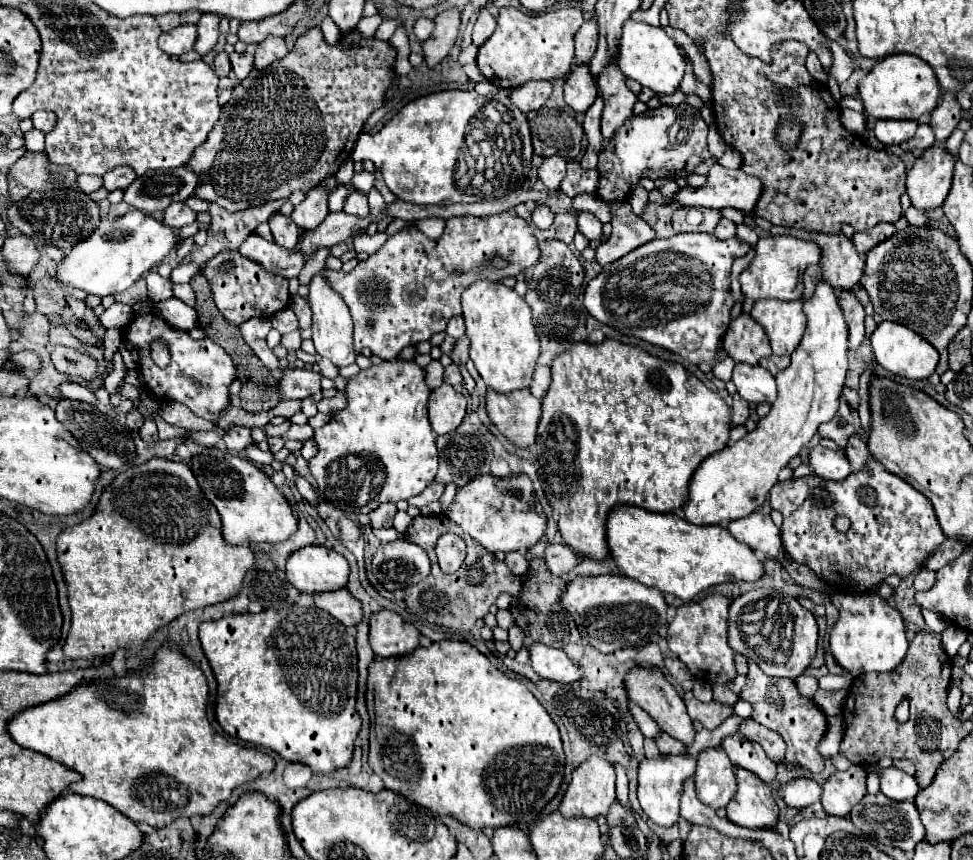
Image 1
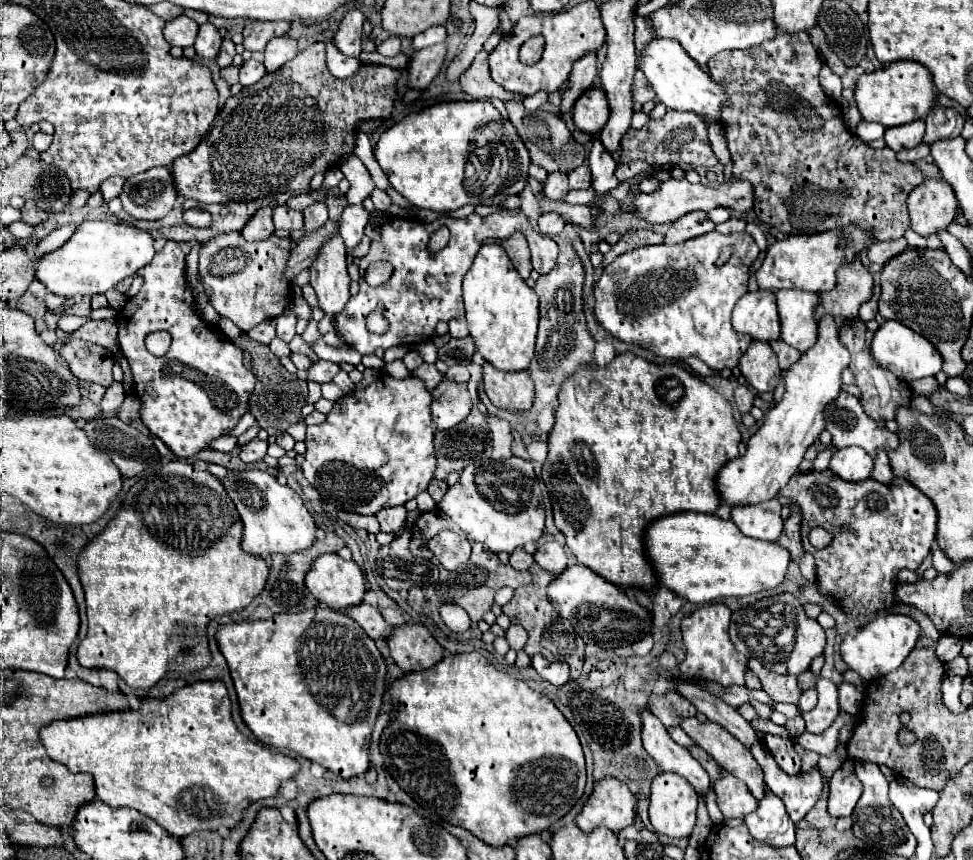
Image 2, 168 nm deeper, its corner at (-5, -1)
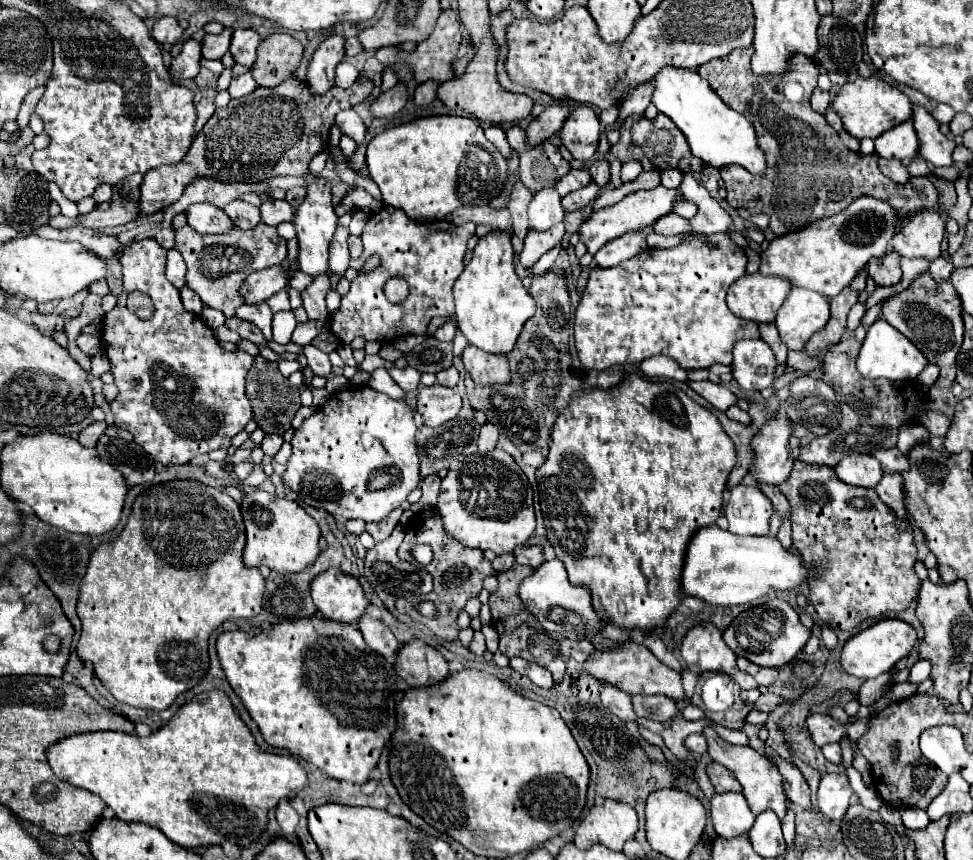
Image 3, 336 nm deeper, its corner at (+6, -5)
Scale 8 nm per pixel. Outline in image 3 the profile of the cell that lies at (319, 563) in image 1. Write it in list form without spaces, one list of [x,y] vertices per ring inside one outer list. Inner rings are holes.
[[[330,568],[312,580],[310,596],[314,606],[330,620],[354,624],[368,606],[358,580],[342,570]]]

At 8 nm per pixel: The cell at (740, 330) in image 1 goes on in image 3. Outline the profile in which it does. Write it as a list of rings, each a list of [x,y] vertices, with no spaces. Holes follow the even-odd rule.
[[[746,274],[736,280],[726,296],[732,314],[756,324],[772,324],[792,284],[780,276]]]

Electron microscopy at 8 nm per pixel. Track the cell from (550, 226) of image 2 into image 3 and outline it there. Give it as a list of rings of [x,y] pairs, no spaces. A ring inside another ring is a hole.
[[[562,222],[552,226],[552,228],[548,228],[548,230],[544,230],[544,232],[536,232],[536,230],[530,228],[526,238],[524,238],[524,250],[520,254],[522,266],[524,268],[532,268],[544,252],[554,248],[562,240],[564,234],[565,225]]]

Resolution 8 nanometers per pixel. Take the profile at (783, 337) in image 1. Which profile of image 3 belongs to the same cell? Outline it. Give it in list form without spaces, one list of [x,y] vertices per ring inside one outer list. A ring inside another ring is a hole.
[[[792,288],[778,310],[776,328],[788,350],[804,350],[808,338],[830,318],[830,304],[818,292]]]

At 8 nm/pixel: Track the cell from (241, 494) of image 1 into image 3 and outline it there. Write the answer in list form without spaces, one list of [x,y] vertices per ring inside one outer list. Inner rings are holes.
[[[258,490],[256,502],[250,502],[250,494],[242,496],[242,520],[246,526],[246,546],[244,546],[244,564],[246,566],[268,566],[276,572],[302,572],[310,566],[320,554],[318,538],[320,528],[312,516],[308,516],[298,502],[272,496],[264,490]]]

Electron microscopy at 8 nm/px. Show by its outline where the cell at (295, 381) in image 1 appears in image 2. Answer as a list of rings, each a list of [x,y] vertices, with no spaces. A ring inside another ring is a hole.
[[[317,360],[317,362],[313,362],[313,366],[309,368],[309,380],[315,380],[315,382],[319,382],[319,384],[331,382],[339,372],[341,372],[341,368],[339,368],[337,362]]]

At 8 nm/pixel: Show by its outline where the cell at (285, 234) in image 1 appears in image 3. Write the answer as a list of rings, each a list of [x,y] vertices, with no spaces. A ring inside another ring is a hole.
[[[266,200],[260,206],[262,222],[268,226],[278,226],[282,222],[292,222],[294,208],[286,200]]]

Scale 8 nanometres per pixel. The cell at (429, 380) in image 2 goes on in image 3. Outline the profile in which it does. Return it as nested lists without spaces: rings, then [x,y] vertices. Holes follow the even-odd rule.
[[[406,366],[406,368],[390,368],[388,372],[404,392],[416,392],[418,390],[422,374],[416,372],[416,368],[410,368],[410,366]]]

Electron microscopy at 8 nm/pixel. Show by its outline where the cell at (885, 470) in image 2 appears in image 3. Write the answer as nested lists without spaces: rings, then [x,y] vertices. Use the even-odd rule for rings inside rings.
[[[886,472],[874,490],[880,496],[880,500],[896,512],[898,518],[908,518],[908,512],[904,508],[904,492],[902,492],[902,476],[900,474]]]

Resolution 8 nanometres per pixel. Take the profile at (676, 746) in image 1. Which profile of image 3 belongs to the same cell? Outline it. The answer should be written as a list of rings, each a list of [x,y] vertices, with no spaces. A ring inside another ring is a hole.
[[[710,762],[706,772],[708,772],[708,778],[710,778],[716,792],[730,792],[730,790],[738,792],[738,790],[742,790],[736,776],[732,772],[728,772],[728,768],[724,768],[716,762]]]

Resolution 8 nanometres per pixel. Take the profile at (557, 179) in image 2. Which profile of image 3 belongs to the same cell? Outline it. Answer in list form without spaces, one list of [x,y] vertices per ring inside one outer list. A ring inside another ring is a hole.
[[[542,188],[534,194],[530,206],[528,206],[528,218],[530,228],[546,230],[558,222],[564,220],[564,208],[560,204],[560,194],[556,188]]]

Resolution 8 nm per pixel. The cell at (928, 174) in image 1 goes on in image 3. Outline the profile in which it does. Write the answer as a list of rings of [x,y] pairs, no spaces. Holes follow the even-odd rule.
[[[924,208],[914,212],[892,238],[892,246],[900,256],[928,258],[940,256],[940,244],[946,234],[946,222],[938,210]]]

